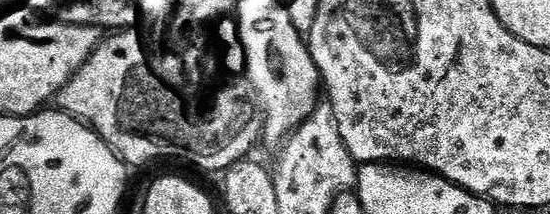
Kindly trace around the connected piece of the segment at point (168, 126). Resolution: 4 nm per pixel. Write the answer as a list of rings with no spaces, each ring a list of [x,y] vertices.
[[[119,31],[114,35],[108,36],[111,37],[108,41],[107,38],[102,40],[89,60],[75,73],[71,82],[59,92],[57,98],[58,108],[66,113],[67,116],[72,117],[75,121],[80,121],[88,129],[93,130],[119,156],[120,161],[131,167],[134,167],[134,165],[147,165],[150,161],[163,161],[166,157],[172,157],[175,161],[184,161],[187,165],[196,165],[197,168],[204,169],[207,173],[215,173],[218,169],[226,171],[232,165],[237,164],[238,161],[244,160],[250,154],[247,152],[255,144],[260,144],[263,131],[261,101],[250,80],[246,76],[231,72],[230,69],[220,64],[214,56],[204,52],[202,48],[178,49],[175,45],[162,45],[161,42],[154,41],[153,38],[146,37],[145,34],[139,32],[143,31]]]

